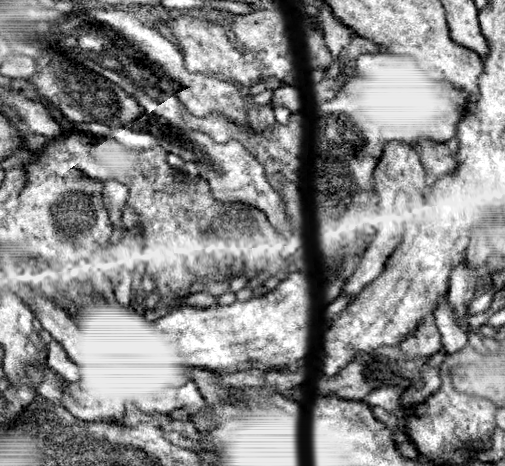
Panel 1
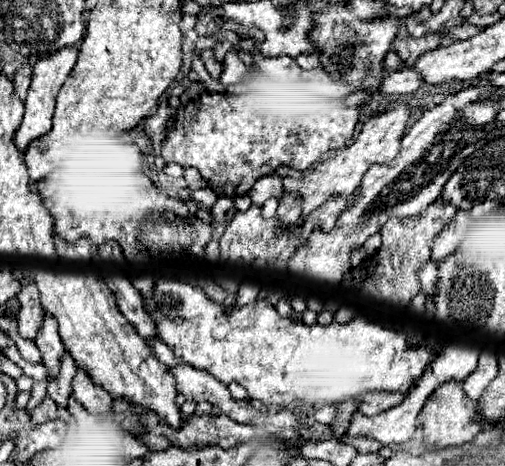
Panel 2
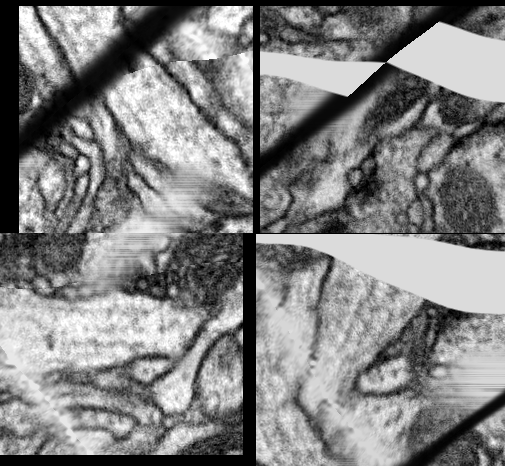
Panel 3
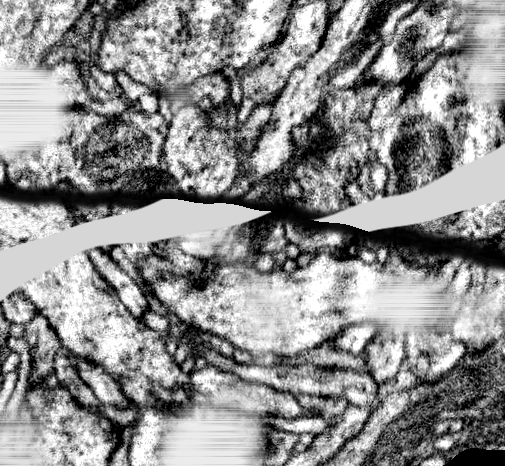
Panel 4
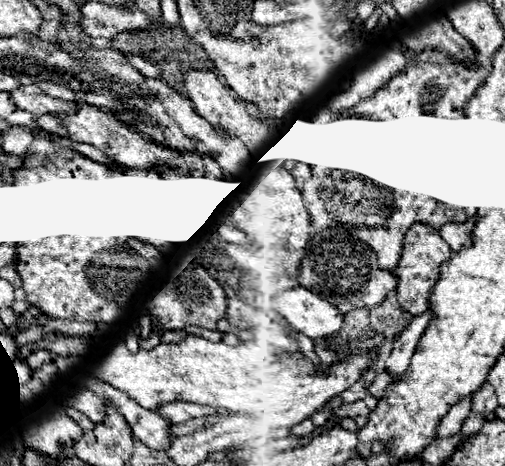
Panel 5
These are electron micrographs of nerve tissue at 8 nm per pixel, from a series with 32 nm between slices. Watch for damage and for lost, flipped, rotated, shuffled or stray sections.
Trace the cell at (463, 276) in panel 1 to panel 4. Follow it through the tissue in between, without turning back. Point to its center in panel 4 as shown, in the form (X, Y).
(44, 346)

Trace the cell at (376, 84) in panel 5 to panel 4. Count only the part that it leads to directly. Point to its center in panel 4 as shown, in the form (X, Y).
(67, 87)

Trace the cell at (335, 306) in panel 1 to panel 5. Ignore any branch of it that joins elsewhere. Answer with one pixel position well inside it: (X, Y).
(382, 379)

